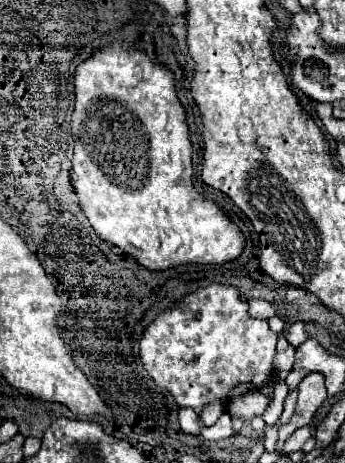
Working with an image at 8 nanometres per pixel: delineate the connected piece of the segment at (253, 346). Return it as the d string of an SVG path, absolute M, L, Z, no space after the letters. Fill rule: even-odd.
M212 283L182 299L178 307L158 315L158 319L140 339L140 359L154 383L168 389L180 407L192 407L196 413L200 413L206 403L216 399L230 401L250 389L260 389L268 379L272 379L276 341L278 335L268 329L268 321L252 319L248 315L248 303L240 297L236 287Z

